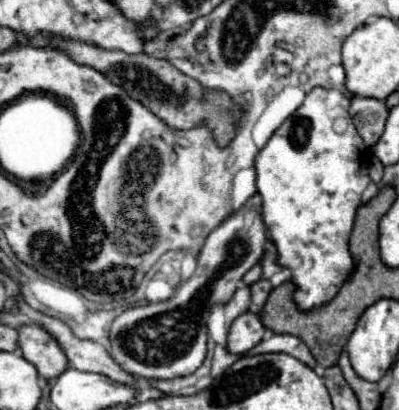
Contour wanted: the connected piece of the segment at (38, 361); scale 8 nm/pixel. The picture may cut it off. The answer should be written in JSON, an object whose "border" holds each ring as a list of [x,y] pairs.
{"border":[[[24,325],[18,329],[18,345],[24,357],[38,369],[40,377],[50,381],[60,377],[68,367],[68,357],[60,343],[40,325]]]}

